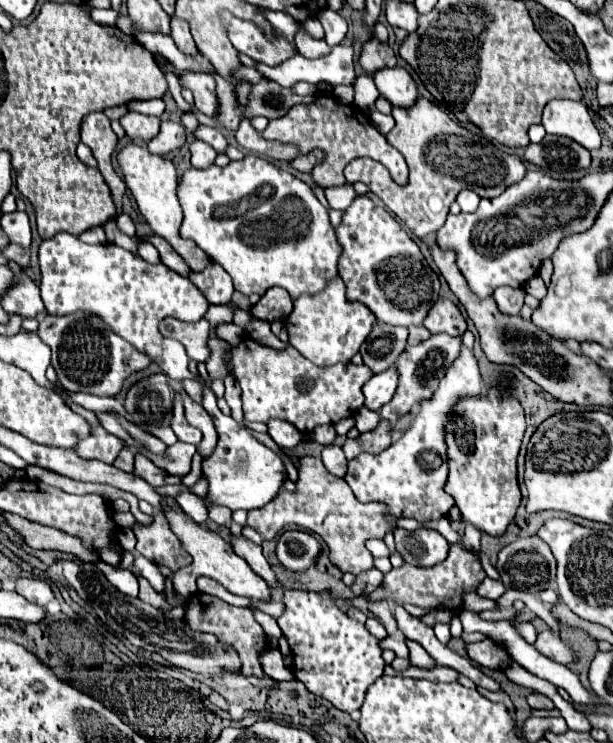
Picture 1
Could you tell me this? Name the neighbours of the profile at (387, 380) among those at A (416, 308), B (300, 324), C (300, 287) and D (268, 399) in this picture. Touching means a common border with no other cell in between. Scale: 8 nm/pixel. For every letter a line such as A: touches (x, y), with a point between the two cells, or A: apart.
A: apart
B: apart
C: apart
D: touches (363, 385)

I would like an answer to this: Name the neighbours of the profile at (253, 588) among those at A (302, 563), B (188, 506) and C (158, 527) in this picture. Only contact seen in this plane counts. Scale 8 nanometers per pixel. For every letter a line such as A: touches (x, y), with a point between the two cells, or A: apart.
A: apart
B: touches (187, 514)
C: touches (180, 540)

